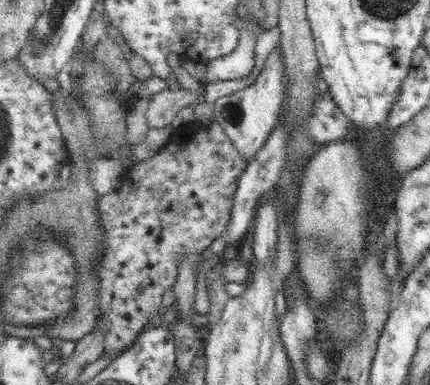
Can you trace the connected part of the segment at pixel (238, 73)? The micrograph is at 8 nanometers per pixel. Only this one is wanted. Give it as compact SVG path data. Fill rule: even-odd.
M246 16L239 23L239 40L232 53L212 59L206 64L207 82L216 80L228 81L228 79L242 79L250 75L254 67L254 47L256 38L260 33L260 27L252 20L252 16Z

